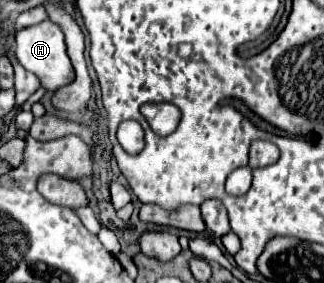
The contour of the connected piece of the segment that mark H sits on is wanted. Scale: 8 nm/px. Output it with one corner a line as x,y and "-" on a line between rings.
50,19
38,23
38,25
32,25
32,27
24,27
20,31
16,31
16,59
20,61
20,65
34,73
42,87
46,91
58,91
60,87
72,83
74,79
74,67
68,59
68,53
66,53
66,43
64,43
64,33
60,31
60,27
56,23
52,23

